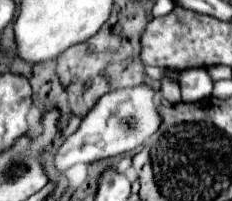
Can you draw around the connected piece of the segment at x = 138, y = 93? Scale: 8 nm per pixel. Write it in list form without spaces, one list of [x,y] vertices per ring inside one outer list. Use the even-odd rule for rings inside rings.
[[[144,83],[138,87],[122,87],[118,91],[108,91],[88,111],[80,129],[64,141],[60,153],[54,159],[56,169],[66,171],[76,163],[94,163],[108,157],[122,157],[140,149],[148,141],[148,137],[152,137],[154,131],[158,131],[162,123],[158,105],[160,93]]]

